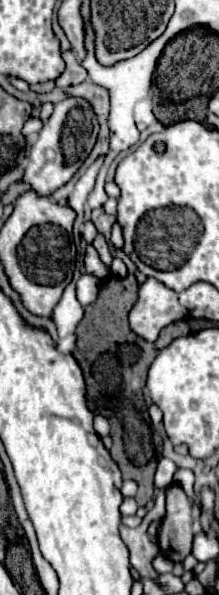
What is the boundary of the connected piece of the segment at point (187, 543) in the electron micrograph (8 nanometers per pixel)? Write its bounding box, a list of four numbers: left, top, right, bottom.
[158,485,192,563]

